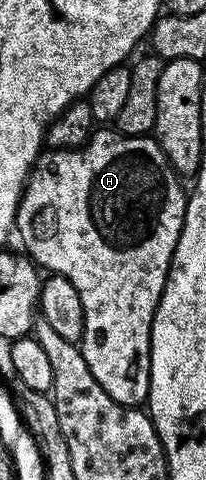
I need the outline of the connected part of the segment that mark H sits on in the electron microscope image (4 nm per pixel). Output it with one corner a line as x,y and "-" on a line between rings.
98,129
91,134
88,142
82,147
69,147
63,151
43,150
38,160
26,176
26,186
22,189
22,199
18,202
16,235
22,238
25,254
33,259
39,268
55,275
68,277
72,285
76,285
76,293
80,293
80,301
84,305
84,333
81,349
84,361
88,361
88,369
92,369
92,377
100,381
100,389
125,407
141,408
150,397
150,330
166,278
170,272
172,253
176,249
176,241
180,237
180,229
184,225
184,213
188,198
187,188
182,188
183,180
168,161
164,149
153,137
144,135
124,135
117,129

